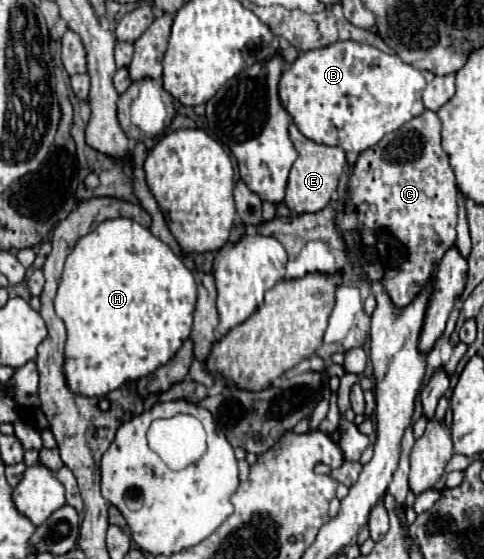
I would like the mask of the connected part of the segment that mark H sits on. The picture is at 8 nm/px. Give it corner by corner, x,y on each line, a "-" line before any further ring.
118,217
102,221
76,243
66,259
54,303
58,317
68,329
64,373
70,391
88,397
104,397
126,381
154,373
160,365
168,363
190,337
196,307
196,279
182,259
146,227
132,219

